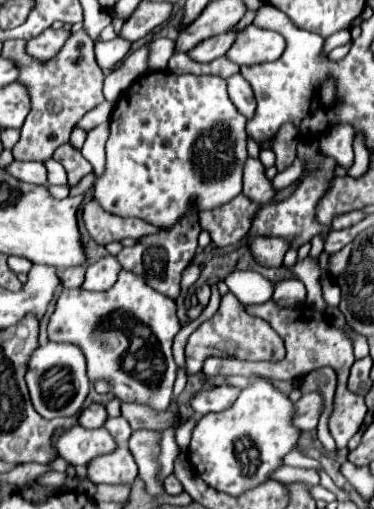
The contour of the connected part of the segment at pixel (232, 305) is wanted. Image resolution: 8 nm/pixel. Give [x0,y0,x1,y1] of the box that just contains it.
[186,293,284,373]

